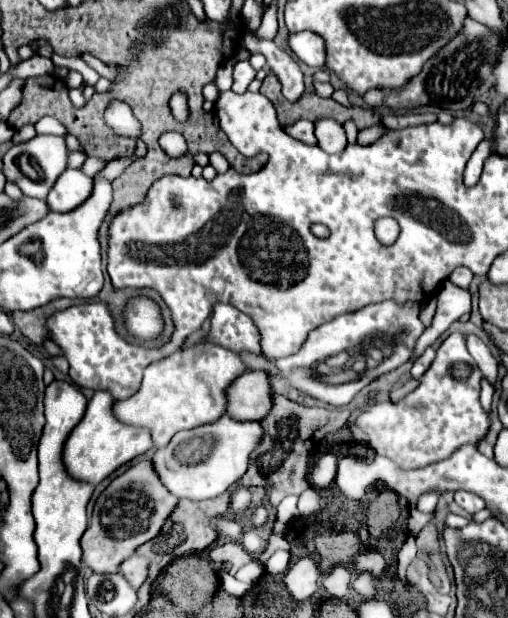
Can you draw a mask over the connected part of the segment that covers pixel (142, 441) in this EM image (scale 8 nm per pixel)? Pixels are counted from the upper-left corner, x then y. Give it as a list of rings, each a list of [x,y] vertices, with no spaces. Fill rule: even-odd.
[[[100,390],[92,396],[88,402],[88,410],[80,424],[72,430],[72,434],[66,440],[64,446],[64,464],[66,470],[84,482],[100,484],[104,478],[108,478],[118,466],[130,462],[132,458],[148,452],[152,448],[152,436],[148,428],[138,428],[138,426],[128,426],[116,420],[112,408],[116,400],[112,394]]]

